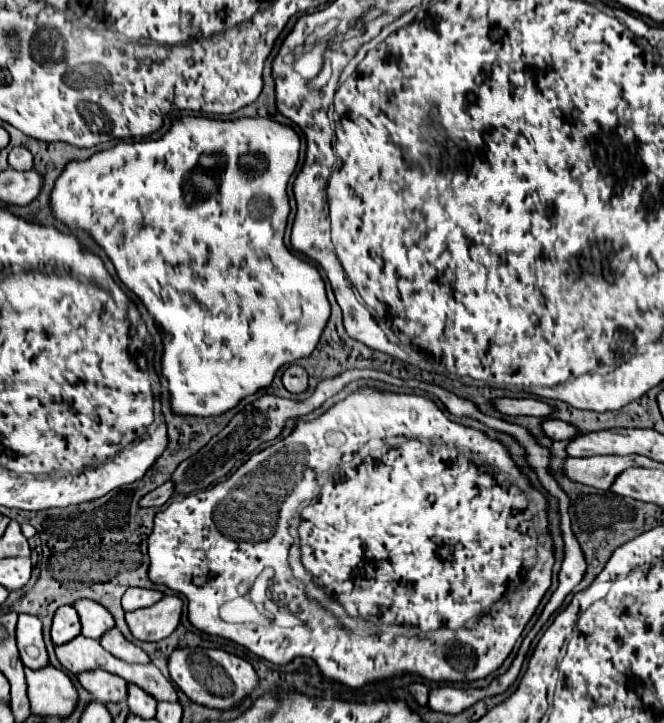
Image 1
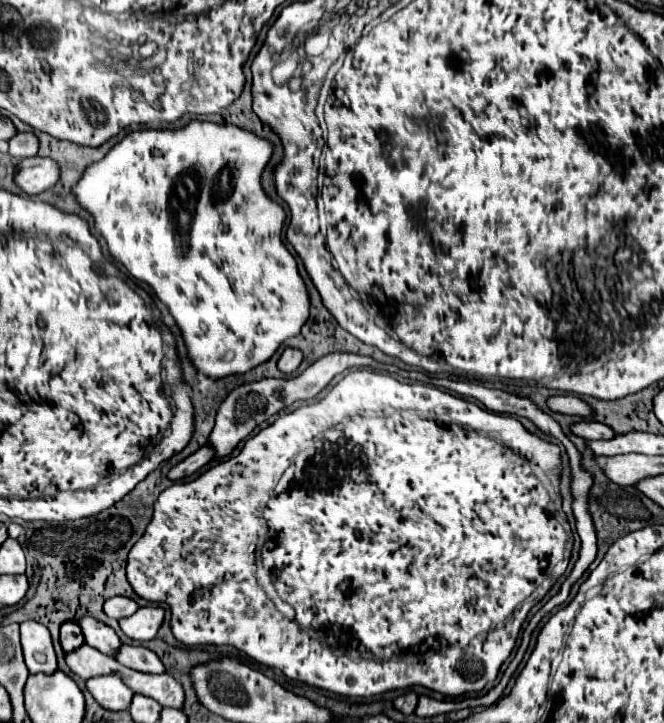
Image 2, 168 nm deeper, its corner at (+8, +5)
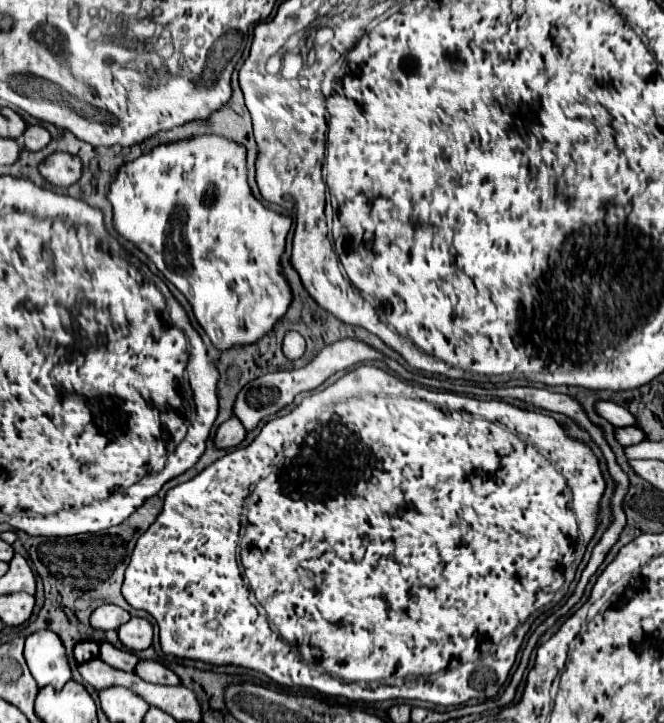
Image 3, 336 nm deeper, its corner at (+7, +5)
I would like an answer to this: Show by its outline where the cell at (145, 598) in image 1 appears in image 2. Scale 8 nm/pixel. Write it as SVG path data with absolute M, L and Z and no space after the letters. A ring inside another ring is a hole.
M111 597L105 601L103 605L103 613L107 617L113 617L113 619L123 619L123 617L129 617L137 611L137 603L133 599L127 599L127 597Z

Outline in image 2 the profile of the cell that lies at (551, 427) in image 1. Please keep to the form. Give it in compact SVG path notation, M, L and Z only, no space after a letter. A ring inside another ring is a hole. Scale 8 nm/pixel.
M593 419L575 423L573 433L577 433L579 437L585 437L585 439L613 439L617 435L611 427L605 427L603 423L593 421Z

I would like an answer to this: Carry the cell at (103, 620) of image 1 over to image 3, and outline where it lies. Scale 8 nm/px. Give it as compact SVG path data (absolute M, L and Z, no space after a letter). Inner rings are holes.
M100 641L100 657L116 667L116 669L122 669L122 671L134 671L134 665L138 663L138 657L132 653L132 651L122 651L122 649L116 649L112 643L108 641Z

